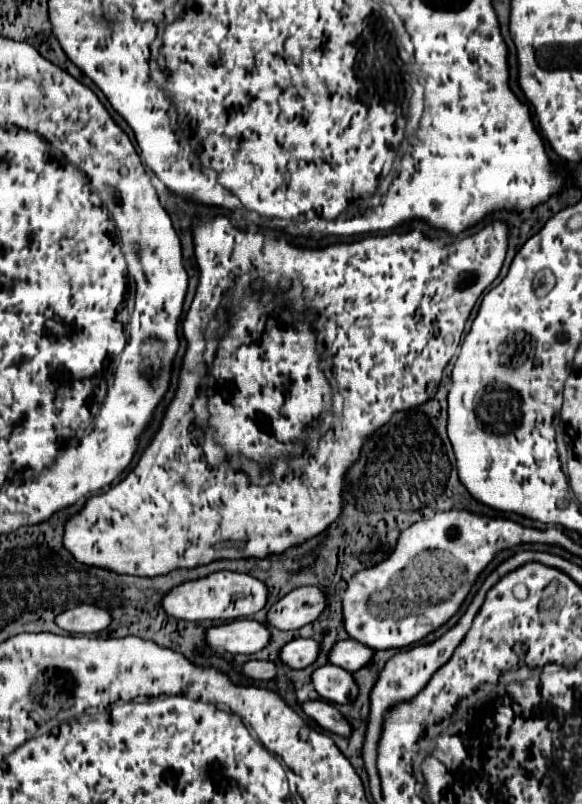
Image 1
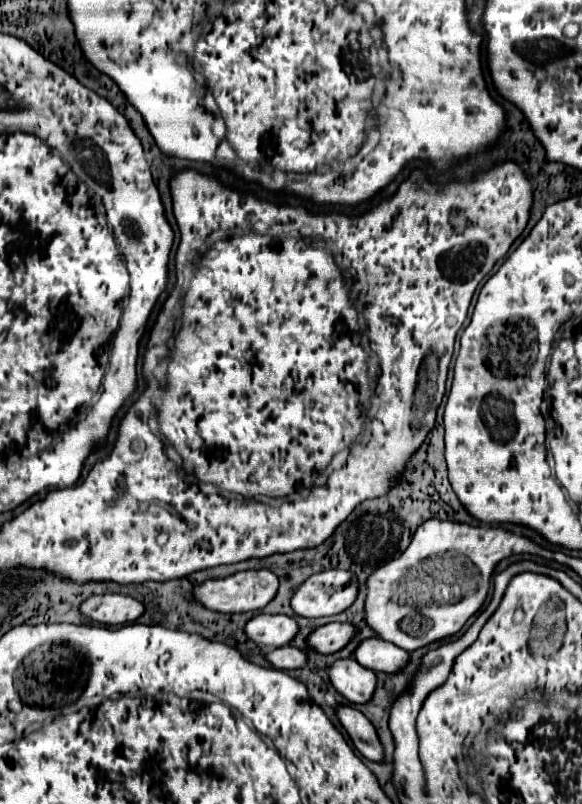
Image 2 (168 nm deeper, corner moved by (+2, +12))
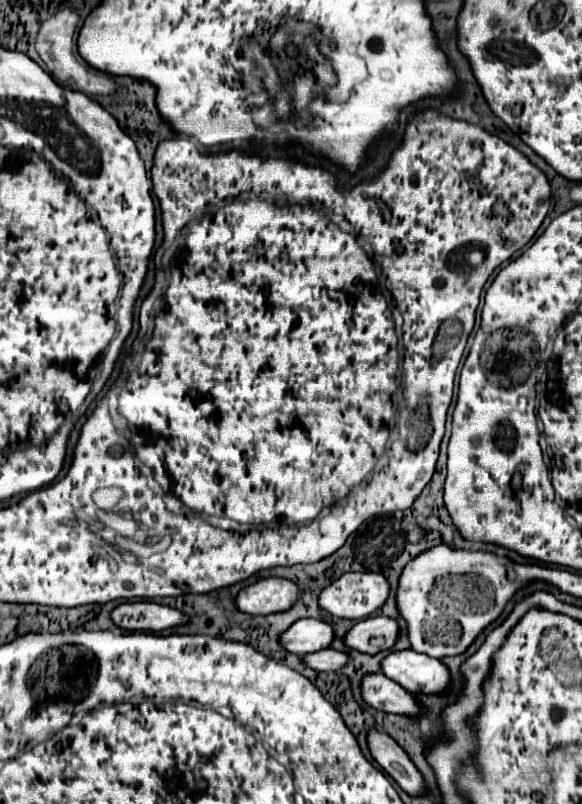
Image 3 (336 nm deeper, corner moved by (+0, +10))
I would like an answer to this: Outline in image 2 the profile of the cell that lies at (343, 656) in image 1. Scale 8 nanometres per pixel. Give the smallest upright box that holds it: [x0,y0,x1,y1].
[354,638,410,674]

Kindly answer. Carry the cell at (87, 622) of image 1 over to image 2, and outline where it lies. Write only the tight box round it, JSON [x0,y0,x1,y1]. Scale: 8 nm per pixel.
[82,594,144,624]

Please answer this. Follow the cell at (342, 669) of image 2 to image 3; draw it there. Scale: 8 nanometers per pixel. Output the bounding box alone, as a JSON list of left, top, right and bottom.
[360,672,420,718]

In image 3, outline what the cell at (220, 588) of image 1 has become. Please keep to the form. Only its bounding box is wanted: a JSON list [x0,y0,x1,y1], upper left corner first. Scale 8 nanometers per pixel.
[234,578,300,616]

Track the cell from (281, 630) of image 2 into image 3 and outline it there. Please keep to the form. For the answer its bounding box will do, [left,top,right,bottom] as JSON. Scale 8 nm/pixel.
[280,618,332,654]

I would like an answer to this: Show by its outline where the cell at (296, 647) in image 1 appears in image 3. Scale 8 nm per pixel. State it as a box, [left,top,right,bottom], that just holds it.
[344,616,398,654]

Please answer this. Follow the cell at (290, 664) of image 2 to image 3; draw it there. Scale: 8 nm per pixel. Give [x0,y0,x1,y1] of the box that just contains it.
[302,648,348,672]

